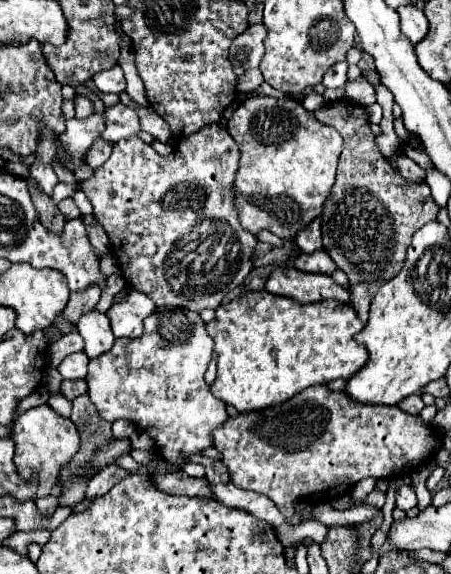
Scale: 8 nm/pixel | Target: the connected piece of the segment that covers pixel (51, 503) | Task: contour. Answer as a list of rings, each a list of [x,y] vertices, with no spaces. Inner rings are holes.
[[[58,486],[54,488],[54,492],[52,492],[50,496],[46,496],[46,498],[38,498],[38,500],[36,500],[36,506],[40,508],[42,514],[50,514],[50,512],[54,512],[54,510],[58,508]]]

